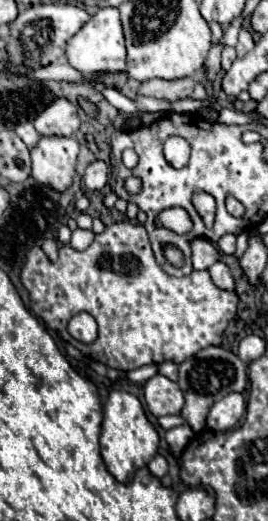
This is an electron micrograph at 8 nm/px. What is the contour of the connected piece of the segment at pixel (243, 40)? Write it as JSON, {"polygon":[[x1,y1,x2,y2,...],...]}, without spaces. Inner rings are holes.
{"polygon":[[240,29,240,35,238,35,238,45,236,45,236,51,238,51,238,57,248,53,252,49,252,35,248,29]]}

